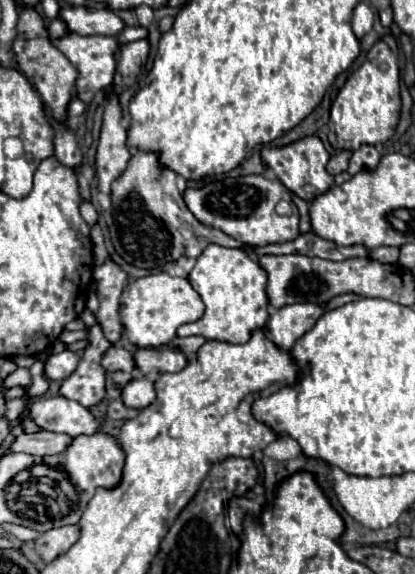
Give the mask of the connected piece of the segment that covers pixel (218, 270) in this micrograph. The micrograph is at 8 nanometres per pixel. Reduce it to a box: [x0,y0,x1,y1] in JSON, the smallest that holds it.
[178,244,268,344]

